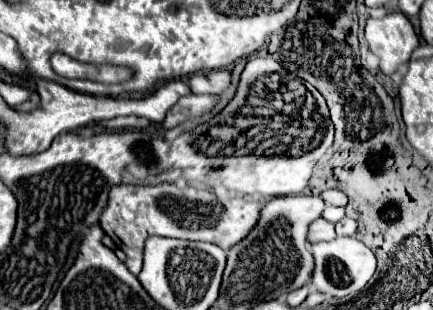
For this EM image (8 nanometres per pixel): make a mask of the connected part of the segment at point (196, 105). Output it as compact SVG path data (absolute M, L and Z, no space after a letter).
M187 95L183 99L179 99L179 103L175 103L175 107L171 107L171 111L167 111L167 117L163 121L163 125L167 129L187 121L187 119L195 119L201 117L205 111L213 109L213 105L217 103L217 97L207 97L207 95Z

